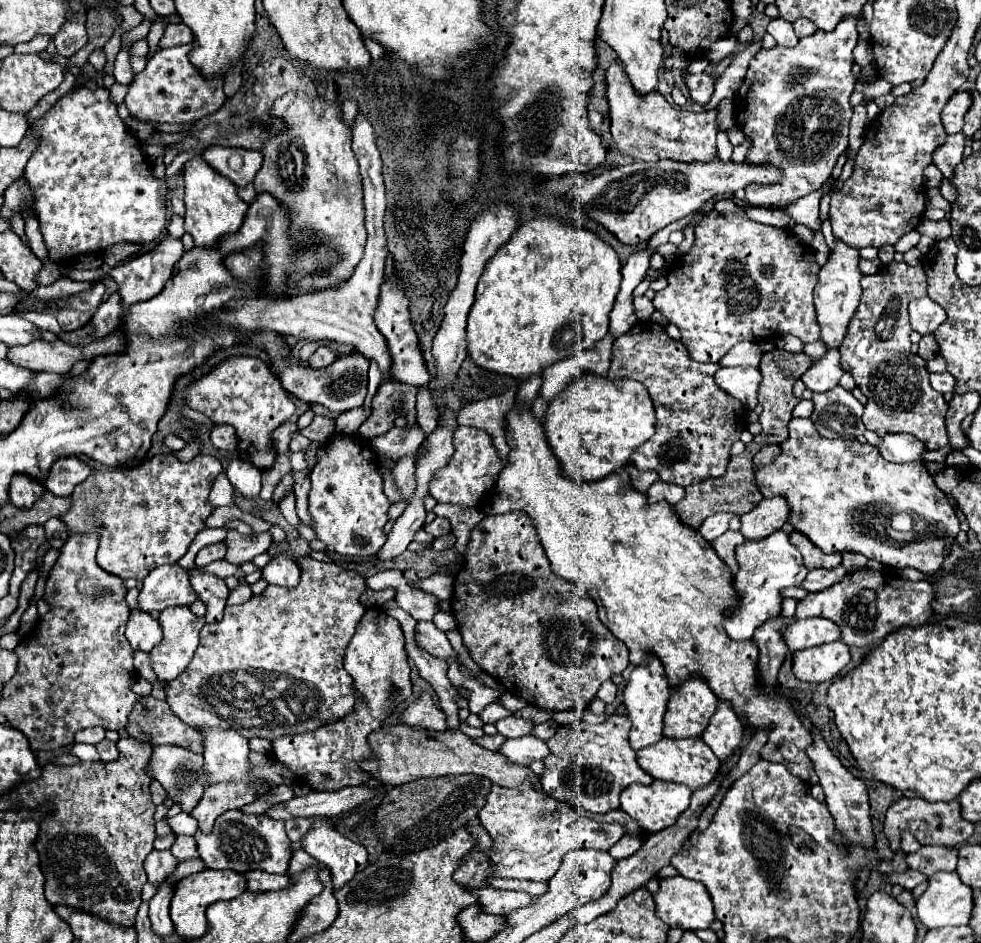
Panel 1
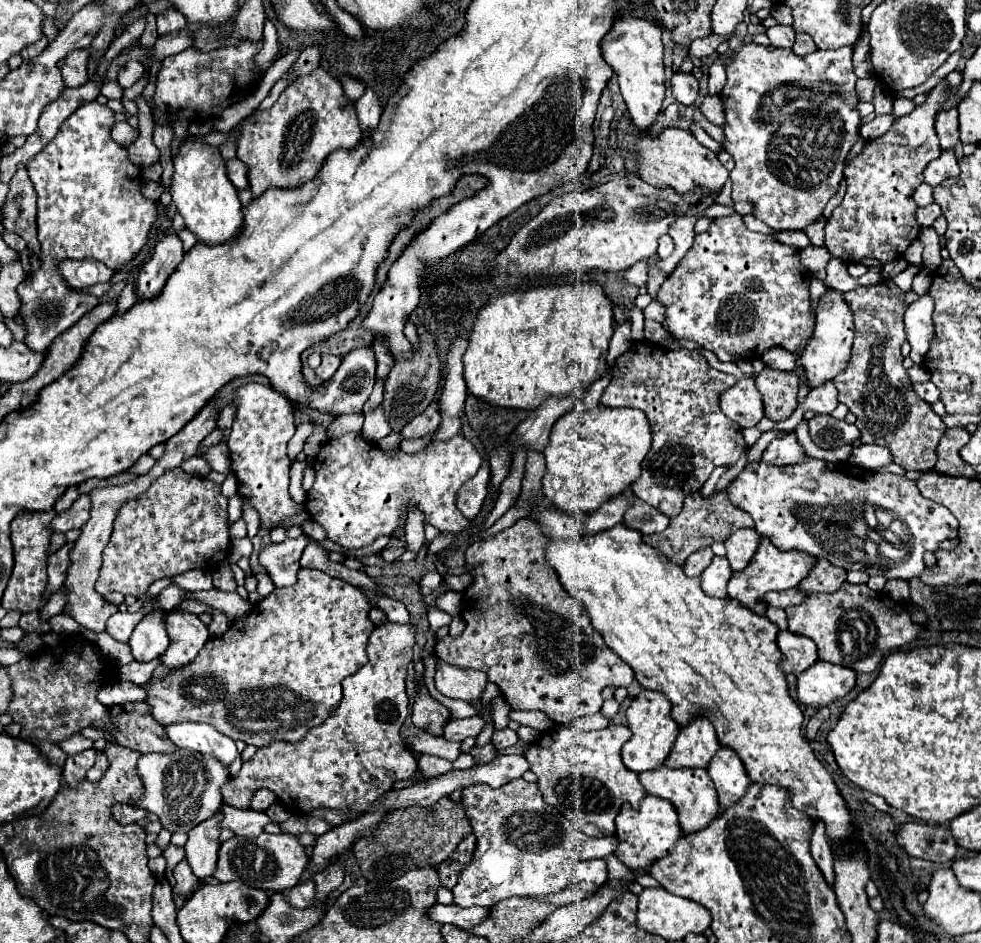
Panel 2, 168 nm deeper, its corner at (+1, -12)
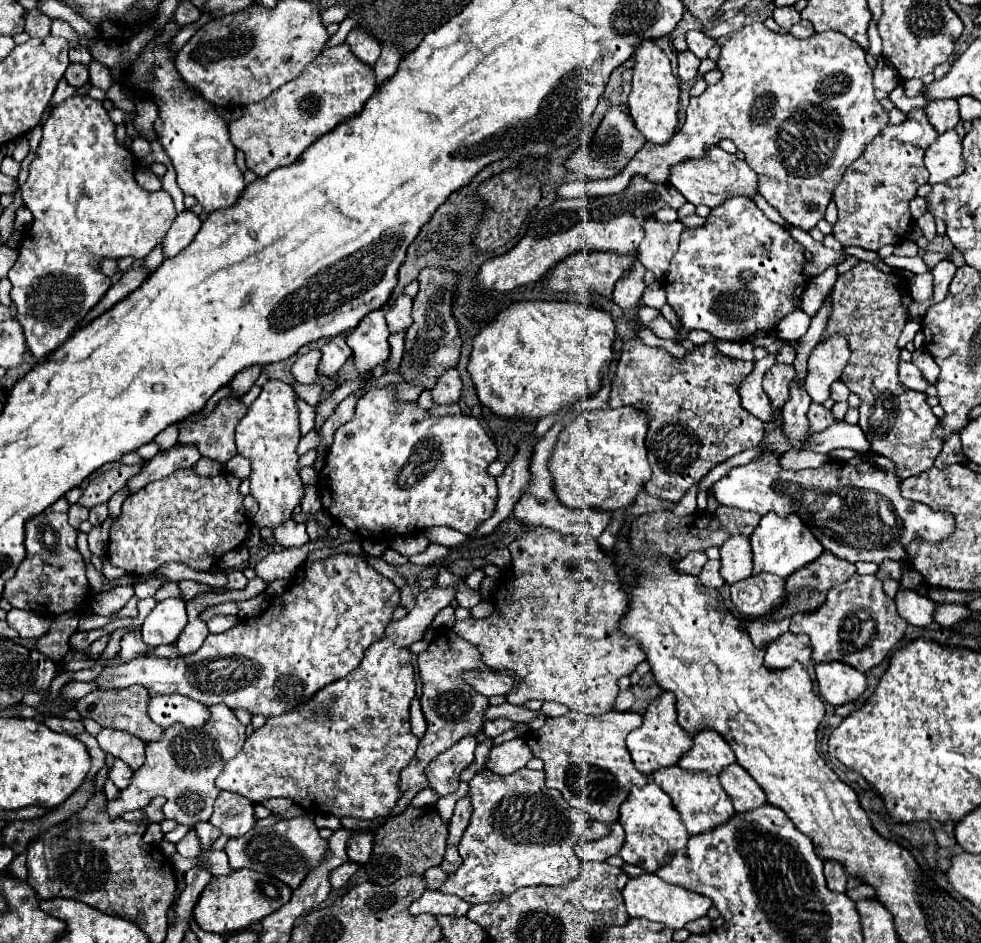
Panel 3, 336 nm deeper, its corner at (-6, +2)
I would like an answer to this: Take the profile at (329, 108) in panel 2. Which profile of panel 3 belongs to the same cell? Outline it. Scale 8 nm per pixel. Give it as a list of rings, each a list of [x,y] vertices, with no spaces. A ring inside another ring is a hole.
[[[347,43],[331,47],[331,49],[323,49],[319,53],[319,57],[315,57],[315,61],[311,61],[311,65],[307,65],[307,69],[303,69],[303,73],[299,77],[295,77],[293,81],[285,83],[281,89],[271,93],[267,99],[263,99],[259,103],[249,103],[249,105],[243,107],[243,115],[229,123],[231,143],[245,153],[247,169],[251,169],[259,177],[263,177],[263,175],[271,173],[277,167],[285,167],[285,165],[295,163],[299,159],[299,155],[311,143],[315,143],[325,133],[333,131],[339,123],[359,115],[363,111],[363,105],[367,103],[367,99],[373,93],[375,93],[373,67],[361,63],[351,53]]]

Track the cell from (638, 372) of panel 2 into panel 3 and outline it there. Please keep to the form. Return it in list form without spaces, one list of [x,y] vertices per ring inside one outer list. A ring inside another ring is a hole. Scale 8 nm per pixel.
[[[637,337],[625,341],[621,349],[619,367],[611,383],[609,407],[617,409],[623,405],[635,405],[643,409],[649,419],[647,451],[653,475],[643,487],[651,497],[679,503],[685,491],[693,483],[701,481],[711,467],[763,441],[763,421],[747,413],[739,401],[739,383],[743,381],[743,377],[751,373],[751,369],[753,369],[751,361],[727,357],[719,353],[713,343],[695,345],[691,351],[685,353],[685,357],[673,357],[663,347],[649,347]]]

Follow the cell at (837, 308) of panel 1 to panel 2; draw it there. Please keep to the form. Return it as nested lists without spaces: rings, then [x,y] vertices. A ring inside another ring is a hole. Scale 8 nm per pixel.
[[[826,291],[824,297],[820,299],[820,307],[816,309],[816,327],[810,343],[804,347],[802,353],[802,367],[806,375],[806,383],[810,389],[820,387],[826,381],[832,381],[844,367],[848,365],[850,359],[850,347],[852,347],[852,337],[854,337],[854,323],[852,323],[852,311],[842,299],[842,293],[838,291]]]

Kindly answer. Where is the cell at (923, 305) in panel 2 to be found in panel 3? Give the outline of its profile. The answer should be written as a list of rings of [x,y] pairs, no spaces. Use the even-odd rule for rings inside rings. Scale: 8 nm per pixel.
[[[929,271],[923,275],[915,275],[911,279],[911,297],[917,303],[925,303],[933,299],[933,275]]]

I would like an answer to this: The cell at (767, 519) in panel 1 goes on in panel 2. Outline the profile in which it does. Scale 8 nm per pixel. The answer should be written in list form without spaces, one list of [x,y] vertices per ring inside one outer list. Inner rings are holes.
[[[740,529],[726,539],[724,543],[726,557],[734,573],[742,571],[748,565],[748,561],[756,553],[758,541],[760,541],[760,535],[754,529]]]

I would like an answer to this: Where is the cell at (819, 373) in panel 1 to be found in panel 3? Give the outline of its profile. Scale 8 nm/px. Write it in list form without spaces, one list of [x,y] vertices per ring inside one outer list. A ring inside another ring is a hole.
[[[841,379],[835,381],[835,385],[831,385],[831,399],[833,401],[847,401],[847,397],[849,397],[847,385]]]

